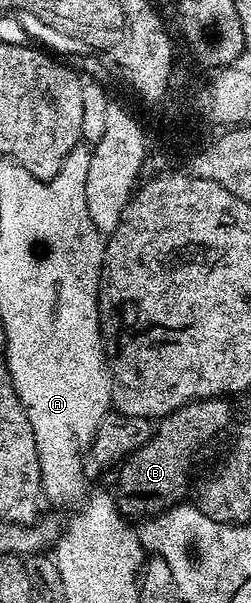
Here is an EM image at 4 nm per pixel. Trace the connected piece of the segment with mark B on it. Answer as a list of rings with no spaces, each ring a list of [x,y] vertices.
[[[225,397],[201,398],[184,404],[157,419],[149,440],[122,459],[118,470],[116,501],[122,517],[145,519],[157,515],[165,506],[178,502],[186,494],[186,465],[205,438],[218,434],[230,422],[230,406]]]

